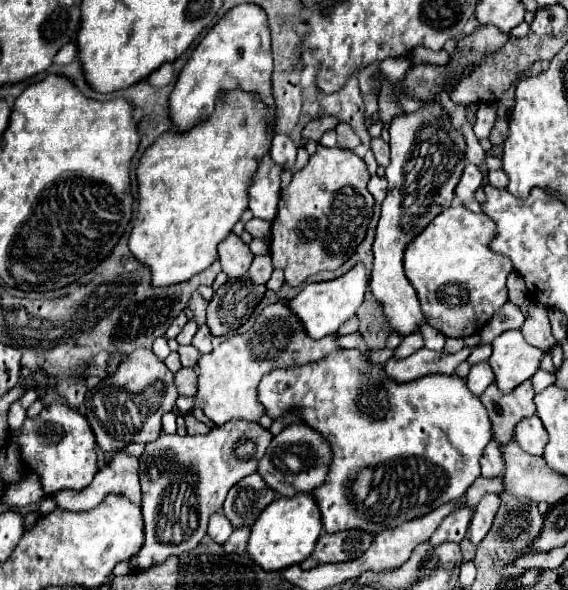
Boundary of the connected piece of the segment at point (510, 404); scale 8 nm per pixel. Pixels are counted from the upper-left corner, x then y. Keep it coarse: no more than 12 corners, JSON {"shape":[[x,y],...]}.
{"shape":[[531,380],[513,394],[491,384],[479,396],[501,448],[535,414]]}

